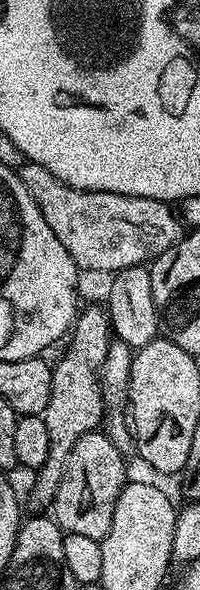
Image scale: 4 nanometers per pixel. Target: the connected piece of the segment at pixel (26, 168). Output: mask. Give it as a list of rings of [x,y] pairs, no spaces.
[[[32,161],[24,163],[17,172],[21,183],[25,183],[25,191],[33,195],[33,203],[37,203],[41,215],[45,215],[45,223],[49,223],[53,235],[57,235],[61,247],[69,251],[73,263],[78,265],[80,270],[92,269],[95,273],[114,275],[120,269],[141,265],[159,257],[184,236],[184,222],[176,210],[175,213],[171,210],[174,208],[168,202],[133,195],[117,195],[109,191],[85,191],[77,187],[69,187],[61,183],[61,179],[54,177],[44,165]]]

